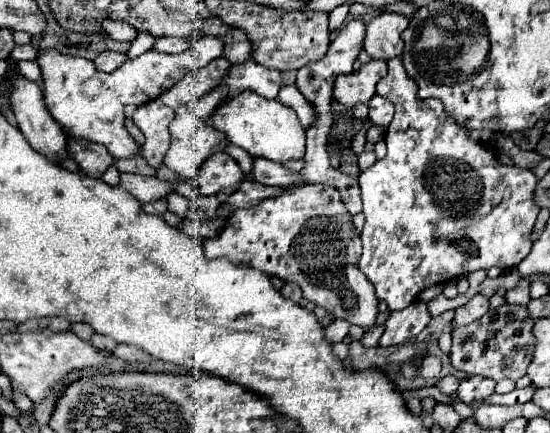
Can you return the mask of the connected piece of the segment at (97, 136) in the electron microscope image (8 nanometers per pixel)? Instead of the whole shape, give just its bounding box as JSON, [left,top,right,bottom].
[38,38,222,160]

